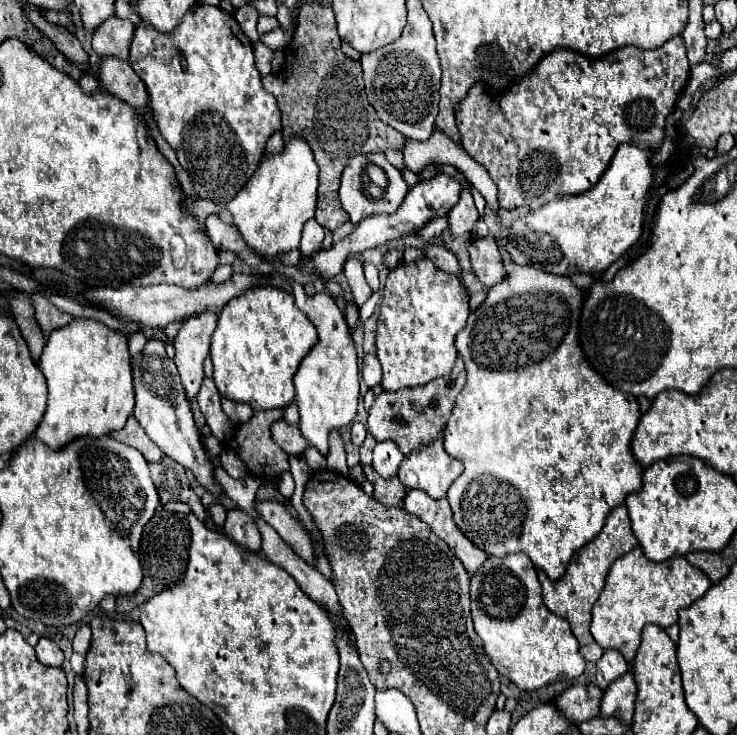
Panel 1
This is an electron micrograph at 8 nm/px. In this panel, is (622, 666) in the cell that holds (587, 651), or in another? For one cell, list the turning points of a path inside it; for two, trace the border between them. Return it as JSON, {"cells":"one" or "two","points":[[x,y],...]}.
{"cells":"two","points":[[593,666],[597,662],[599,662],[605,650]]}

